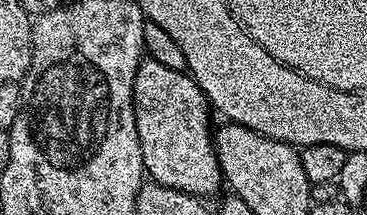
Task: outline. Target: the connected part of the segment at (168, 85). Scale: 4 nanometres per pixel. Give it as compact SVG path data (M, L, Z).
M144 57L133 80L133 108L146 177L165 188L186 194L207 196L203 194L217 193L224 181L215 155L211 126L213 110L190 73L165 68L165 64Z

